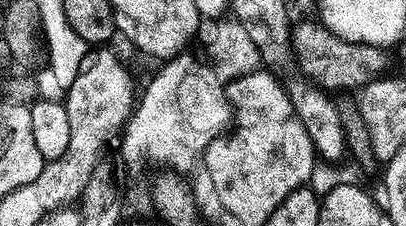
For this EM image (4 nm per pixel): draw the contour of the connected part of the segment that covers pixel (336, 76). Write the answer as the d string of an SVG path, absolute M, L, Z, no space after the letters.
M318 20L297 22L290 32L290 43L297 59L298 70L305 78L322 90L353 91L380 78L386 71L386 50L363 42L349 42L331 33Z

